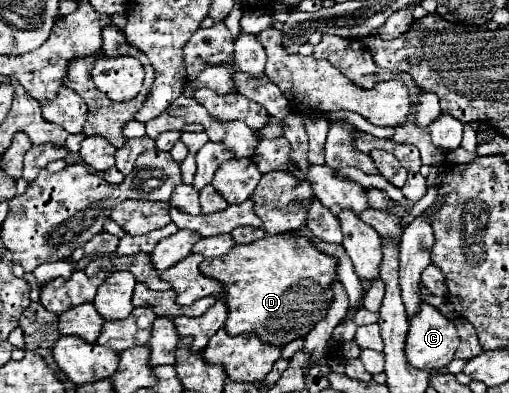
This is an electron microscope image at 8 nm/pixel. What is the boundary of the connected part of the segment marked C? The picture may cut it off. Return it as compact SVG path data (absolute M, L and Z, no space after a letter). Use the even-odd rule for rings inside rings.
M421 304L419 314L409 324L411 324L411 328L409 328L407 346L405 346L405 354L407 354L409 364L415 366L415 368L433 370L433 372L443 370L453 360L453 354L459 346L459 334L457 334L455 324L449 318L445 318L431 304Z

